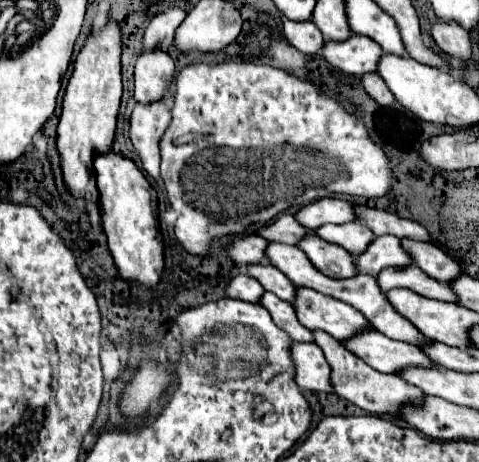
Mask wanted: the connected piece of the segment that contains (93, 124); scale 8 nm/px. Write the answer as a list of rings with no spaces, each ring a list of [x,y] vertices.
[[[108,19],[108,23],[98,31],[90,33],[84,47],[80,49],[74,71],[66,87],[62,117],[58,125],[58,151],[62,157],[62,173],[66,187],[72,195],[82,197],[86,191],[94,193],[98,201],[96,181],[92,175],[92,157],[100,151],[110,151],[116,131],[116,117],[122,97],[122,27],[118,21]]]

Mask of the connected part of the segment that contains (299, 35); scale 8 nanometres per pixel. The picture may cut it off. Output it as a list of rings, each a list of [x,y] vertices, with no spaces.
[[[284,17],[284,35],[298,51],[306,55],[318,55],[318,51],[324,47],[324,37],[312,21],[294,23]]]

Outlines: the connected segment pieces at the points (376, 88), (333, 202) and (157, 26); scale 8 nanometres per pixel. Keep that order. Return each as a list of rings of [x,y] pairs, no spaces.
[[[370,73],[370,75],[364,75],[362,77],[362,85],[366,89],[366,93],[382,107],[388,107],[394,103],[394,97],[392,97],[392,91],[386,87],[384,79],[378,75],[378,73]]]
[[[326,197],[302,207],[296,213],[296,219],[308,225],[310,229],[318,229],[320,225],[326,225],[326,223],[350,223],[350,221],[356,221],[358,217],[350,201]]]
[[[168,9],[168,11],[156,15],[144,33],[144,51],[148,51],[148,49],[168,51],[168,47],[174,41],[176,29],[184,21],[184,17],[186,17],[184,9]]]

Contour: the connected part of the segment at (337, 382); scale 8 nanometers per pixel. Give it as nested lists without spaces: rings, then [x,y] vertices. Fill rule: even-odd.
[[[314,331],[314,341],[316,341],[316,345],[322,347],[322,351],[326,355],[326,361],[332,367],[332,385],[334,385],[334,391],[342,399],[354,403],[356,407],[360,407],[360,409],[364,409],[368,413],[398,417],[398,413],[400,413],[400,409],[404,405],[424,401],[424,393],[420,389],[416,389],[414,385],[410,385],[408,381],[404,381],[398,375],[384,375],[384,373],[372,369],[368,363],[364,363],[354,353],[350,353],[344,345],[340,345],[332,335]]]

